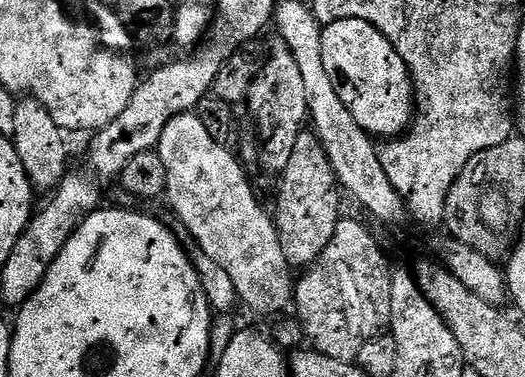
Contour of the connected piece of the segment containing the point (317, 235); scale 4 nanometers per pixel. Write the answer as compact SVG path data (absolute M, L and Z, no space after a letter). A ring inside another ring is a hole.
M305 129L298 137L294 153L290 153L290 165L286 165L282 179L280 205L274 210L276 232L280 235L282 253L286 253L289 267L307 269L316 262L322 249L330 245L330 237L334 237L334 229L338 229L342 218L342 188L336 181L330 157L326 157L326 149L315 131Z

